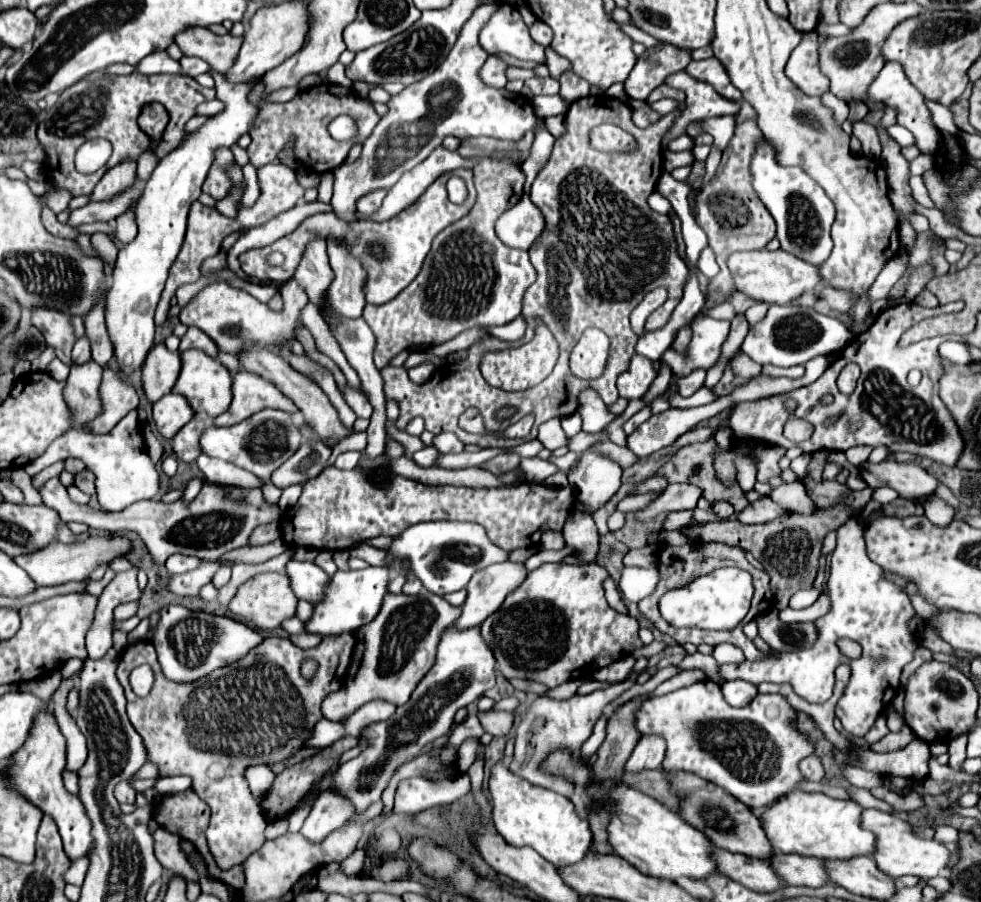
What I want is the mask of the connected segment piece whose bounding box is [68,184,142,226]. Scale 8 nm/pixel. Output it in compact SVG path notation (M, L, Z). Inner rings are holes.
M132 184L124 192L120 192L116 198L102 200L102 202L90 202L84 208L72 210L70 212L70 226L80 226L80 224L92 224L92 222L114 222L120 214L130 210L134 202L140 198L140 188L138 184Z

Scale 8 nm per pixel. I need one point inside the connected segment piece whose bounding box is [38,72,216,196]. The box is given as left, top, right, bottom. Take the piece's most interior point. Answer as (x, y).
(99, 106)

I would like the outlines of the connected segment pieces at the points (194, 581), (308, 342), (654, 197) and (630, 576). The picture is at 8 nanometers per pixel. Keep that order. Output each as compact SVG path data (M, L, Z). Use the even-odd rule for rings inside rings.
M202 562L196 570L182 574L182 576L172 576L168 580L168 590L178 596L198 596L200 586L208 584L212 580L212 574L216 574L220 564L216 562Z
M302 324L302 326L298 326L298 330L296 330L296 338L298 338L298 341L303 345L307 356L311 360L326 367L331 371L339 390L342 392L347 382L343 372L333 362L332 359L330 359L328 356L318 351L312 334L304 326L304 324Z
M656 190L648 196L648 206L658 214L668 214L668 210L670 210L670 202Z
M624 567L618 586L626 602L640 602L642 598L648 598L656 590L658 580L660 572L656 568Z

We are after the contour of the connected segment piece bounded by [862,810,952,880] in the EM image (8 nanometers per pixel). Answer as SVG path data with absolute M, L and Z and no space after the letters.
M864 810L862 826L866 826L868 830L874 830L874 834L878 838L878 854L874 854L878 868L894 878L912 874L922 880L928 880L928 878L938 876L942 868L948 868L952 852L936 838L922 838L914 830L914 824L904 820L900 814L888 814L888 812L880 812L880 810Z

